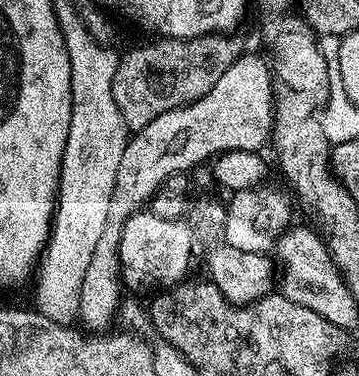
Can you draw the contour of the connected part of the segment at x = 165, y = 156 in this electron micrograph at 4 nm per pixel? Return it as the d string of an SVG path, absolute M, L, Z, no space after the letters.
M250 52L244 53L233 65L201 96L201 100L188 102L181 108L173 108L169 112L161 112L157 120L149 120L145 128L134 131L128 137L125 156L121 156L121 165L117 168L117 180L113 188L113 196L109 200L109 216L105 219L105 229L97 240L97 248L93 248L93 260L89 260L89 268L85 271L85 280L81 280L79 293L78 321L88 331L103 332L107 325L116 321L125 294L122 272L119 265L119 245L121 244L122 226L136 211L142 211L150 203L153 192L170 174L187 174L194 166L203 161L214 159L228 150L262 151L272 141L272 130L275 120L275 87L273 71L266 57L258 58Z

